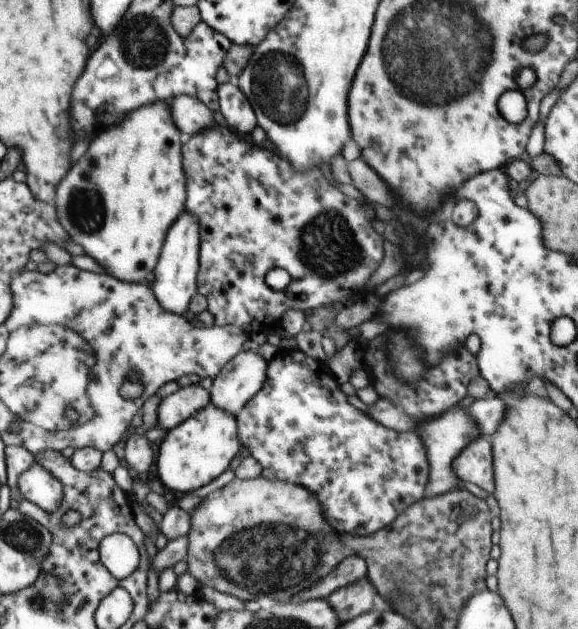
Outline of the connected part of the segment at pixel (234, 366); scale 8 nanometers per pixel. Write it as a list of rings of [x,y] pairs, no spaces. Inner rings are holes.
[[[255,349],[241,350],[213,379],[210,402],[236,417],[263,388],[267,380],[268,362]]]

